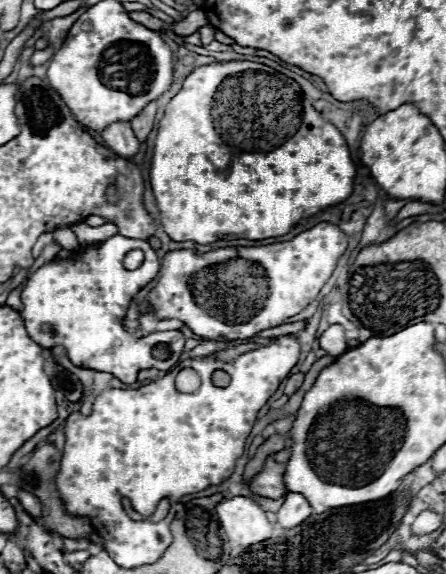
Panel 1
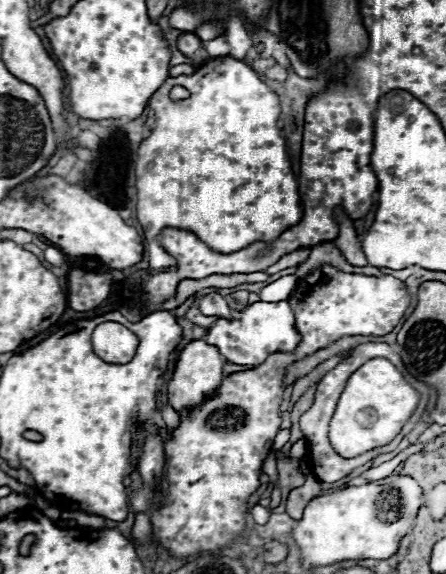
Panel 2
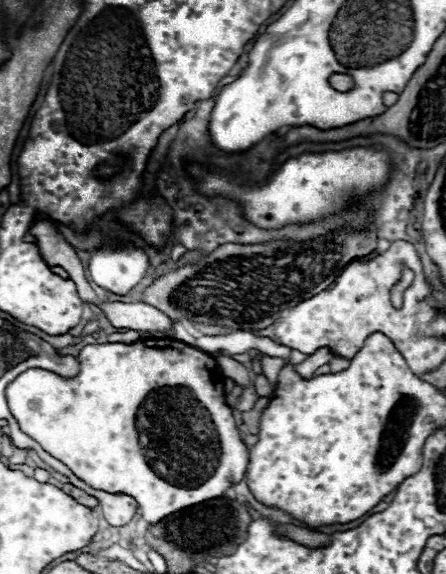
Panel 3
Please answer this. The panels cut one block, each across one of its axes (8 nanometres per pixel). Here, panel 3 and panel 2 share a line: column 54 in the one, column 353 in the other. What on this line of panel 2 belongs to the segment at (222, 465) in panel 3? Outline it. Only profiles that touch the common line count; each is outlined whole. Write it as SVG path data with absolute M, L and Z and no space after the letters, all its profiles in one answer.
M372 358L362 368L358 368L336 406L330 422L330 444L334 452L342 458L356 458L368 450L386 446L408 422L412 412L420 402L420 394L404 380L398 368L386 358Z

